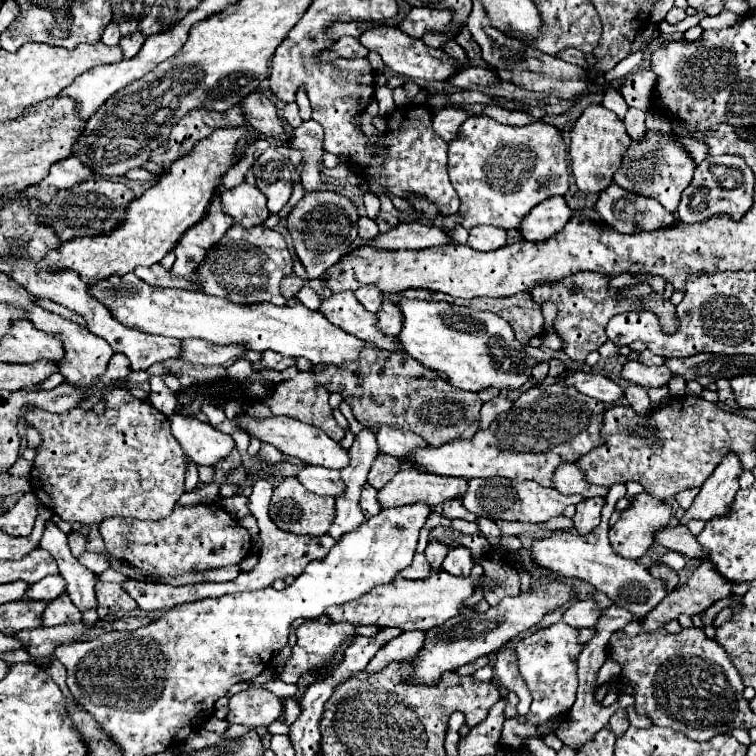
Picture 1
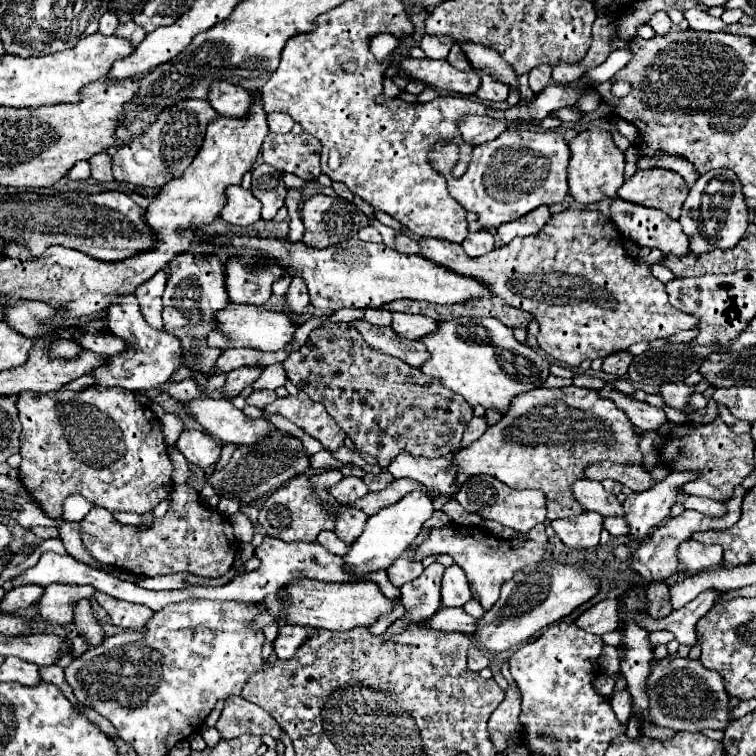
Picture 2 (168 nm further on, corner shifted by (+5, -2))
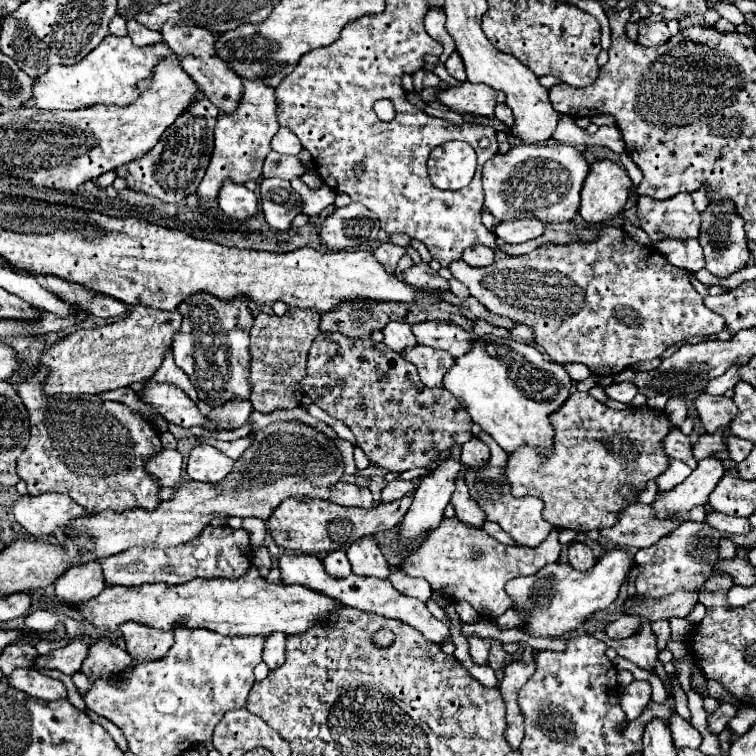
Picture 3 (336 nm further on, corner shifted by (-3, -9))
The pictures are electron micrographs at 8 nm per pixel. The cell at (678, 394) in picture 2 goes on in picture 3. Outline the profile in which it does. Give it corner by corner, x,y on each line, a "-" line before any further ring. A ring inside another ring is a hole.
700,394
694,400
694,404
696,404
698,416
700,416
708,434
716,434
718,428
730,428
732,420
738,414
736,404
730,398
724,398
724,396

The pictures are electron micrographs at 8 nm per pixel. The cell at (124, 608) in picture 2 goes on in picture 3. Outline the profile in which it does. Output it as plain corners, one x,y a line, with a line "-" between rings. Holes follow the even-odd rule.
122,624
120,632
134,662
160,660
174,644
174,632
148,632
148,628
140,628
140,624

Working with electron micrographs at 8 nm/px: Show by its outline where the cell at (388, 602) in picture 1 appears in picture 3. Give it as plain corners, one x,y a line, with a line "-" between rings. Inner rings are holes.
252,566
248,568
248,572
244,572
244,576
240,576
238,580
192,580
188,584
180,584
180,586
168,586
168,584
142,584
142,586
106,586
98,596
94,596
92,600
86,600
86,602
80,602
76,606
70,606
70,608
76,608
90,624
94,624
100,632
116,632
120,624
124,622
136,622
136,624
142,624
142,626
148,626
148,628
156,628
156,630
174,630
176,626
184,626
188,630
194,630
194,628
206,628
206,630
214,630
218,634
224,634
224,636
254,636
254,634
260,634
260,636
268,636
268,632
284,632
284,634
296,634
296,632
304,632
308,630
312,624
316,622
324,622
328,620
328,614
332,612
334,606
340,606
340,602
324,596
322,592
316,592
316,590
310,590
310,588
304,588
304,586
284,586
284,584
270,584
266,582
258,568

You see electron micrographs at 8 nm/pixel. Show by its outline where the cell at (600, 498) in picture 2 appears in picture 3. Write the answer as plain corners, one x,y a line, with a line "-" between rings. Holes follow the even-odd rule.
632,504
620,512
620,520
616,526
608,530
600,530
600,536
618,544
618,546
634,546
634,548
648,548
656,544
660,538
672,534
684,518
672,514
668,518
658,518
652,506
646,504

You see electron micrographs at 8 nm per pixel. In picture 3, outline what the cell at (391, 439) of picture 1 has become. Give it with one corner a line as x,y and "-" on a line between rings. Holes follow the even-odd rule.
462,468
458,480
456,480
456,490
452,494
452,504
454,504
454,510
456,510
456,518
460,522
464,522
466,526
472,526
472,528
482,528
484,522
486,522
486,514
484,510
472,500
470,492
468,492
468,486
464,482
464,472
468,468

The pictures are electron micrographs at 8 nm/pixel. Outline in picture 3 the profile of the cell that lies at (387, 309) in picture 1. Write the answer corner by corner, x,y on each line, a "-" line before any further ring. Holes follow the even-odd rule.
422,322
412,326
412,330
420,344
446,350
456,358
464,356
476,340
474,332
466,332
450,322

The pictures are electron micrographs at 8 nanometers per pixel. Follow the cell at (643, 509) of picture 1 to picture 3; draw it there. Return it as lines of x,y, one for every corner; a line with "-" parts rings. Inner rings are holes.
708,456
706,460
700,460
698,468
686,478
686,482
672,492
658,494
652,508
660,518
664,518
668,514
684,514
694,506
704,506
724,472
726,468
720,458

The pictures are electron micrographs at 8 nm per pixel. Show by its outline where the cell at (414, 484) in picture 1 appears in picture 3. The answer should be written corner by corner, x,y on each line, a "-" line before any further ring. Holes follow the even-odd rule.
412,494
406,498
394,500
390,504
378,504
378,508
344,508
332,504
328,500
284,500
268,518
268,530
274,542
280,548
302,552
302,554
318,554
318,552
334,552
346,550
350,544
358,542
364,536
372,536
376,532
392,530
396,524
402,522
404,514
408,512
412,502

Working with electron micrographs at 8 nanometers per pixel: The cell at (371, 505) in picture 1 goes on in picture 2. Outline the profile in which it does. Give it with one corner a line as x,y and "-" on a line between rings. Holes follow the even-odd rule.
344,477
340,481
340,485
332,487
332,495
342,501
342,503
354,503
358,499
362,499
368,493
368,487
364,485
364,481
360,477

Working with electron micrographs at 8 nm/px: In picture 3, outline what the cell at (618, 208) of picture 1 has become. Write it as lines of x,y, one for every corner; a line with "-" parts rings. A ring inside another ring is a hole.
664,240
664,244
656,244
656,248
664,252
664,258
676,268
698,272
706,266
698,240

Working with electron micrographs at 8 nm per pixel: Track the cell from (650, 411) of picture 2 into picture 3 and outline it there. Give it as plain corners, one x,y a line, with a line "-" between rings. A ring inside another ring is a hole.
678,428
672,432
672,434
668,434
666,436
666,440
664,440
664,450
666,450
666,454
670,456
670,458
674,458
674,460
682,460
684,464
688,464
692,470
696,468
696,460
694,460
694,456
692,456
692,446
690,446
690,442
688,442
688,436
684,436

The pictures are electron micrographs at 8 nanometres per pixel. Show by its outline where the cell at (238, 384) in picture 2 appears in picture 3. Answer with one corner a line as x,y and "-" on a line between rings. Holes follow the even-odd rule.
234,400
232,404
224,404
224,408
216,408
208,414
210,422
202,424
206,430
238,430
250,416
252,404
250,400

